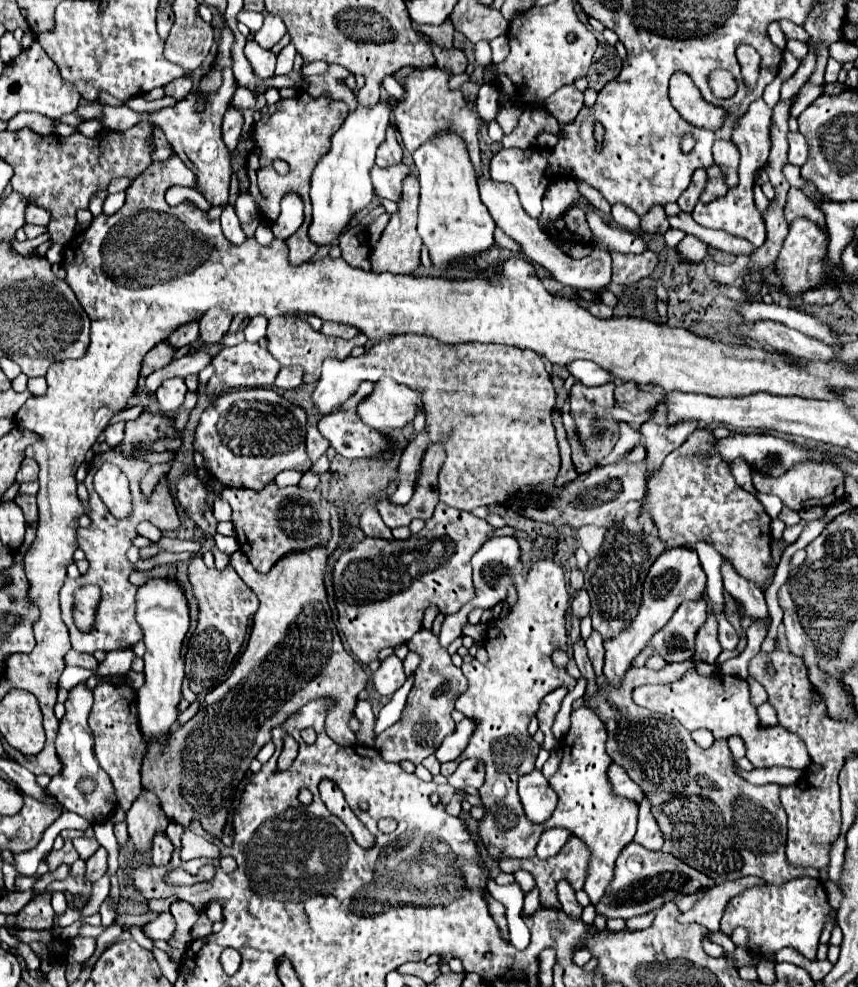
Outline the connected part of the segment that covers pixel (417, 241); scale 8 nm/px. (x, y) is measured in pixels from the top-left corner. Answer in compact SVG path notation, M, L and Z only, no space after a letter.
M409 174L403 180L403 194L397 202L399 210L391 214L389 224L385 226L377 246L371 250L371 270L373 272L391 272L391 274L413 274L419 266L419 252L421 252L421 238L417 234L417 206L419 206L419 180L415 174Z

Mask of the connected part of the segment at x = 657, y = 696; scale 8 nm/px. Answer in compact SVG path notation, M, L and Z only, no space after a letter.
M695 668L687 670L685 676L673 684L665 686L639 686L635 688L641 694L641 706L647 710L655 710L657 714L665 714L685 726L689 732L697 728L707 728L713 732L715 740L723 740L729 736L739 736L745 742L745 756L755 768L769 766L787 766L795 770L805 770L811 764L805 742L789 732L783 726L761 726L755 706L751 704L749 686L743 678L727 676L727 674L711 674L703 676Z

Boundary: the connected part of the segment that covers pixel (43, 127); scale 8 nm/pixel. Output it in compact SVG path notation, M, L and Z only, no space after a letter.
M21 112L19 116L11 118L7 130L19 130L19 128L25 128L25 126L31 128L33 132L39 132L39 134L55 132L55 120L51 120L47 116L41 116L37 112Z

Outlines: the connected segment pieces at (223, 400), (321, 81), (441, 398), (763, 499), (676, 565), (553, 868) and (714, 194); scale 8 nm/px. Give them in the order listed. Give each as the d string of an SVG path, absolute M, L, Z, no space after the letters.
M245 388L245 390L231 390L221 394L201 416L195 434L195 450L205 456L207 472L215 476L223 486L235 488L251 488L259 490L273 482L275 476L283 470L299 470L307 472L311 462L305 454L305 430L307 430L307 412L295 404L293 400L279 396L271 388Z
M331 64L327 73L306 77L302 81L301 89L312 98L325 97L329 102L343 101L349 111L354 111L358 104L356 95L354 91L340 83L345 76L349 76L349 70Z
M423 334L389 336L373 344L359 358L327 358L323 362L319 384L313 392L313 402L321 416L337 412L337 408L355 394L361 382L379 382L381 376L391 376L397 382L419 390L423 394L423 402L427 402L429 440L433 444L443 442L443 438L447 440L443 444L447 458L439 470L441 502L469 512L477 506L499 506L523 486L555 480L561 464L555 428L551 424L555 390L539 354L503 344L445 344Z
M755 492L755 496L759 498L759 502L763 504L765 512L771 516L771 518L777 518L777 514L781 512L783 508L783 502L779 498L775 498L773 494L763 494L763 492Z
M667 548L655 564L649 568L649 574L643 582L643 594L641 594L641 606L637 610L637 616L625 626L617 636L603 642L605 646L605 666L603 674L607 676L609 684L619 684L619 678L629 670L633 658L645 648L645 644L653 638L657 630L661 630L673 612L679 608L685 600L701 600L705 596L705 574L699 566L699 556L693 548Z
M571 835L571 838L565 842L565 846L561 848L561 852L555 854L555 856L551 856L551 858L545 858L545 860L541 860L537 856L533 856L533 858L519 858L519 860L517 858L515 860L513 858L503 858L503 862L499 862L499 868L501 868L501 872L509 872L509 874L513 874L517 870L527 870L535 878L535 884L539 888L541 906L543 908L561 908L555 884L559 880L567 880L573 890L582 890L587 875L589 858L590 852L585 843L577 836Z
M711 166L711 168L707 168L707 186L701 192L701 196L699 196L699 202L701 204L709 204L709 202L717 200L719 196L723 196L727 190L729 188L723 182L723 174L719 174L717 166Z

